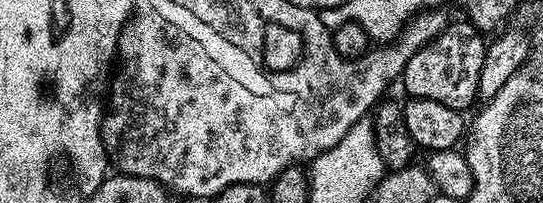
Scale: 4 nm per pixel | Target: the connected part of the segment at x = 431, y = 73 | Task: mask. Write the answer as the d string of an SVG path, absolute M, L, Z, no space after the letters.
M452 21L446 30L418 50L407 62L401 75L401 83L403 82L411 98L437 100L437 104L445 104L445 108L467 112L471 105L476 105L479 97L477 82L481 80L481 64L485 64L486 51L484 35L470 22Z

